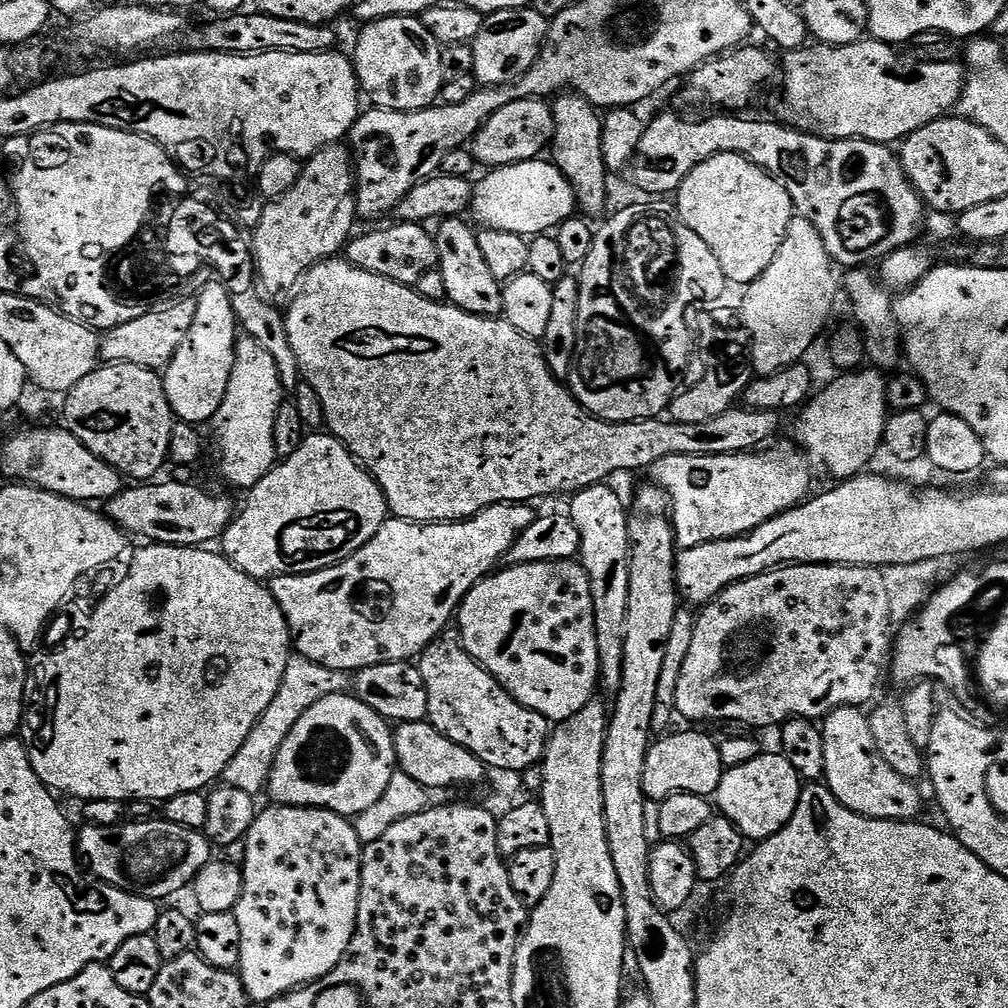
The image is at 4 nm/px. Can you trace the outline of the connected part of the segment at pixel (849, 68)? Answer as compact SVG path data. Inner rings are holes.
M861 38L856 44L820 44L798 48L794 52L789 52L783 58L784 60L784 117L785 125L791 126L802 132L809 132L812 136L824 136L828 140L869 140L875 144L895 145L903 141L905 136L911 132L917 132L922 126L930 122L947 117L955 109L960 95L964 89L965 69L959 63L947 64L944 60L924 60L921 64L908 65L902 57L899 56L897 49L891 44L884 44L880 40L871 38Z

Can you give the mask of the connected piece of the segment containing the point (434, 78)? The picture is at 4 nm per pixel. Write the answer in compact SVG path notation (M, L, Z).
M391 16L381 20L369 20L363 25L360 37L356 40L356 79L365 97L372 99L377 108L389 108L395 112L417 112L431 108L437 103L440 89L446 79L442 70L442 46L426 30L420 16Z

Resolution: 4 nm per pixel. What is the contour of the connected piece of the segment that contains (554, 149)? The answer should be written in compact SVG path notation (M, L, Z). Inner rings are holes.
M571 90L557 95L551 101L556 116L556 129L550 141L551 163L570 182L576 192L576 207L585 217L593 218L608 204L608 180L610 173L604 165L602 154L602 116L585 96Z

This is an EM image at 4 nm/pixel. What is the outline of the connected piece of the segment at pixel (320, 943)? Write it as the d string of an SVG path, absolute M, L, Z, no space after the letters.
M277 804L275 806L268 806L268 809L261 811L255 822L250 826L248 835L244 837L242 841L242 849L244 848L244 860L242 859L242 871L244 873L244 893L242 898L237 902L234 909L236 917L238 918L238 930L242 930L242 954L240 955L240 967L238 969L238 975L241 982L245 986L245 993L250 994L252 1000L258 1002L266 1002L267 1000L276 1000L280 996L287 995L288 992L294 992L303 989L305 986L312 986L316 980L317 982L323 981L326 974L330 974L330 970L334 970L334 966L338 966L338 962L342 962L342 958L346 954L346 950L350 946L350 938L354 934L356 929L356 919L358 918L358 902L360 901L360 857L362 855L362 836L356 828L351 819L347 816L339 816L336 812L332 812L328 808L299 808L298 806L286 806L285 804Z

